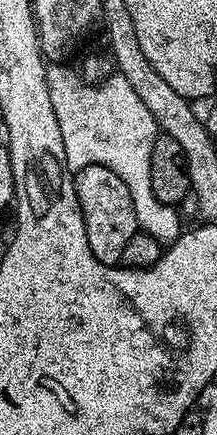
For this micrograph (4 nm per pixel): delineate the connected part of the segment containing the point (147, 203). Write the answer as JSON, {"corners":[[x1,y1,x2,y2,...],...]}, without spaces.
{"corners":[[51,63,47,65,47,85,51,89,53,99,53,111,59,116,63,126,63,144,67,148,67,165,73,171,78,171,90,165,109,167,129,187,131,198,135,204,135,216,139,218,139,229,142,232,153,235,157,243,163,246,172,245,184,232,185,224,179,218,180,210,173,205,166,205,153,195,153,183,151,182,151,156,153,155,153,143,157,136,157,126,149,107,141,103,141,98,133,87,129,87,129,79,122,75,111,75,100,80,95,85,86,85,77,74,63,63]]}

